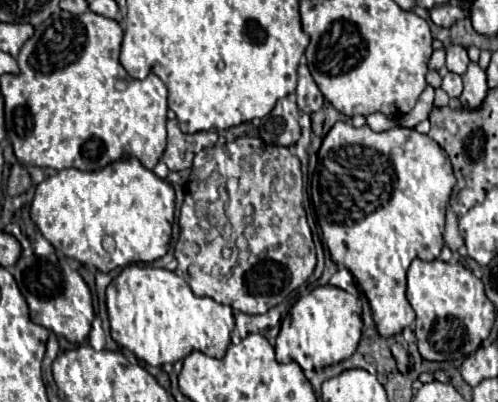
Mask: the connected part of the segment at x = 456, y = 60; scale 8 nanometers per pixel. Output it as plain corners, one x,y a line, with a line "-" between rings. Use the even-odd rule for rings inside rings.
452,44
452,46
446,50
446,66
448,66
450,72
462,76
462,74
466,74
468,64
470,64
470,58
468,58
464,46

